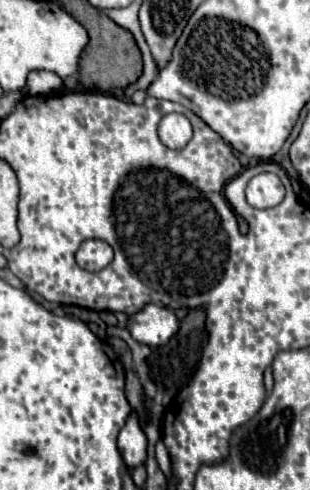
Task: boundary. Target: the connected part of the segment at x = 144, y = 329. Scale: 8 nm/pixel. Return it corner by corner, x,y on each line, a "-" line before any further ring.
149,304
129,318
131,336
137,342
147,344
151,348
167,344
177,330
179,330
177,316
171,310
157,304

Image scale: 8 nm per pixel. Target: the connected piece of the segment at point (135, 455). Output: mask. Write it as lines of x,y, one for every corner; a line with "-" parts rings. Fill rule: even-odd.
129,416
125,428
117,436
117,446
123,456
123,462
129,468
137,468
145,462
145,450
147,450
147,438
137,424
137,416

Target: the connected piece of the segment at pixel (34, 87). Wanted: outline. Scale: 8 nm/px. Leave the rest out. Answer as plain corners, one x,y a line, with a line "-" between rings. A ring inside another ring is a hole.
35,70
29,74
29,80
27,80
29,94
49,94
51,90
59,90
59,88
61,88
61,78
53,72

